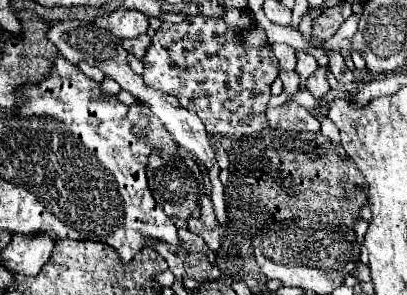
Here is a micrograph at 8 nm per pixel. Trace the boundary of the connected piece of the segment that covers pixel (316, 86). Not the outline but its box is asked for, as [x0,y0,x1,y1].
[305,68,329,98]

